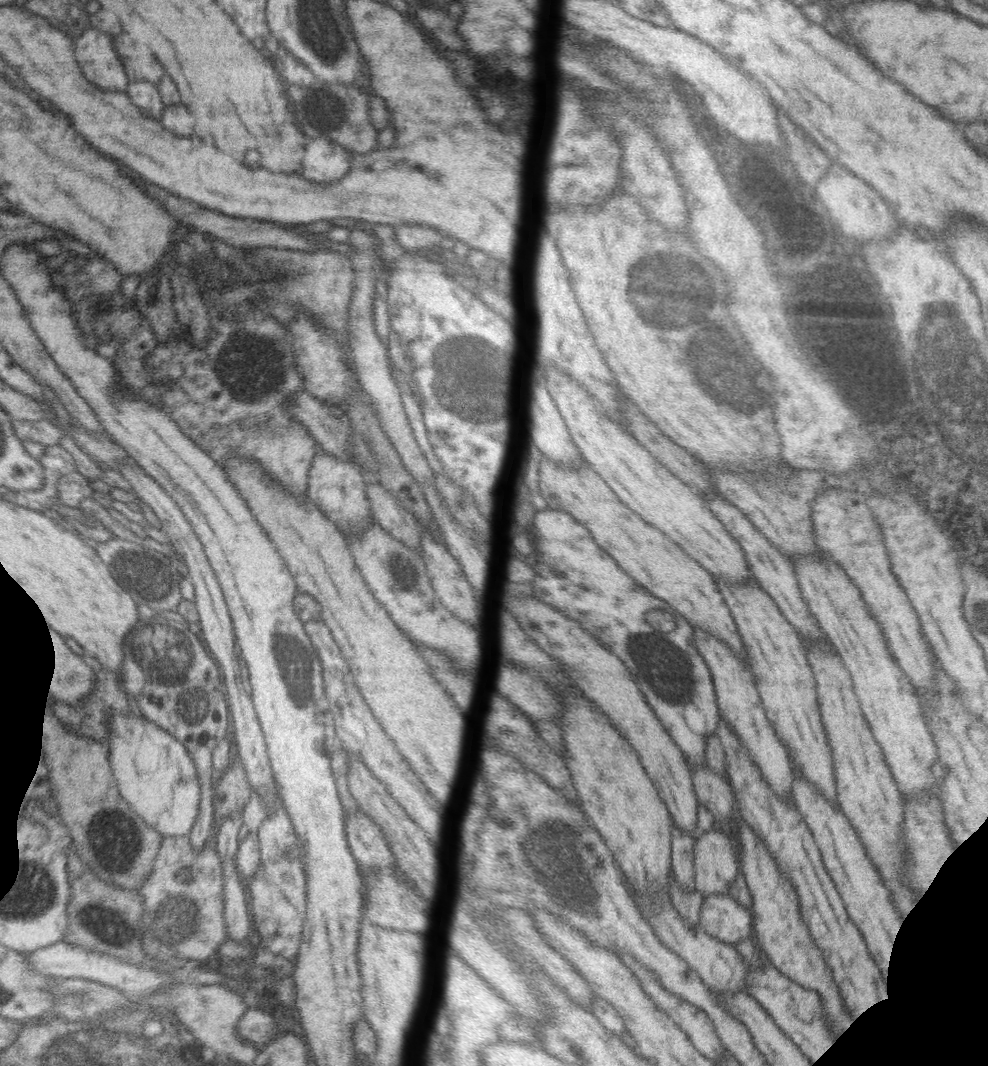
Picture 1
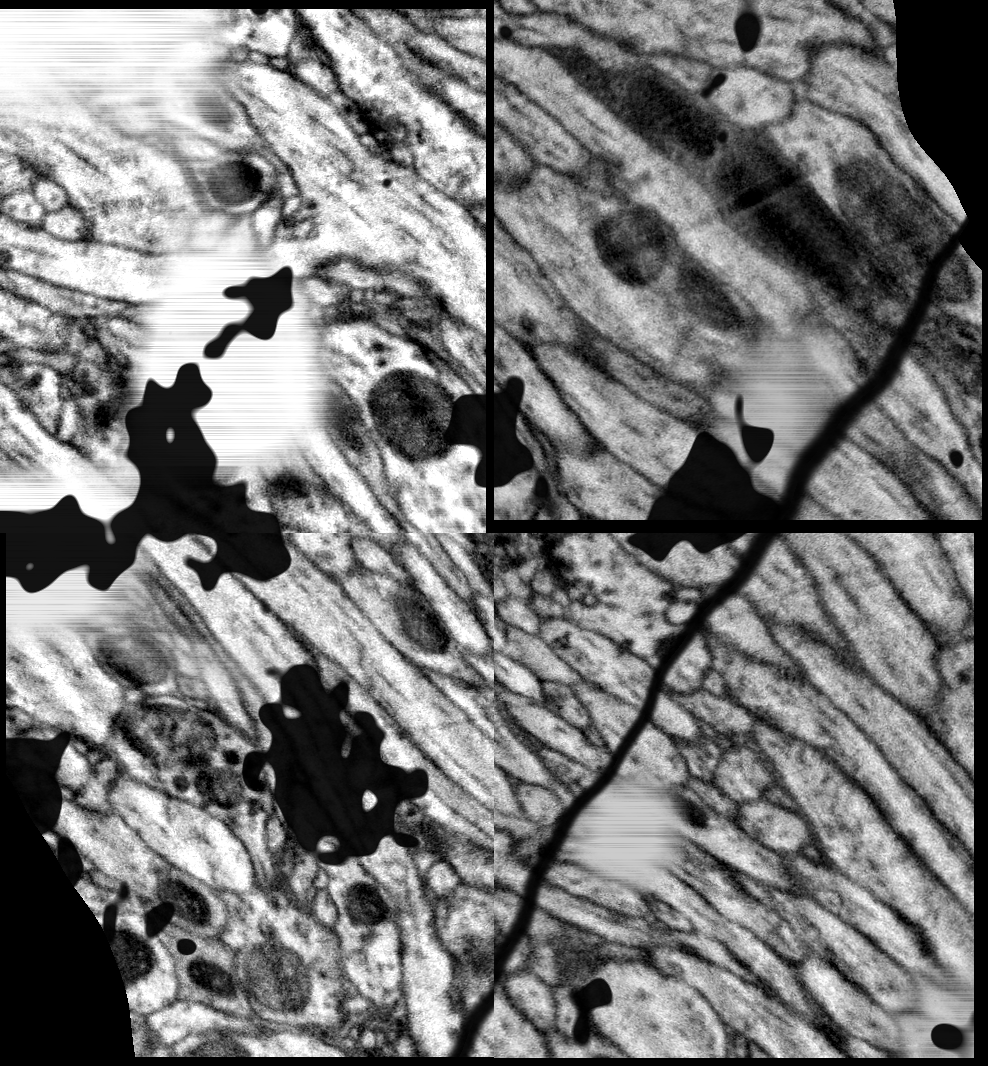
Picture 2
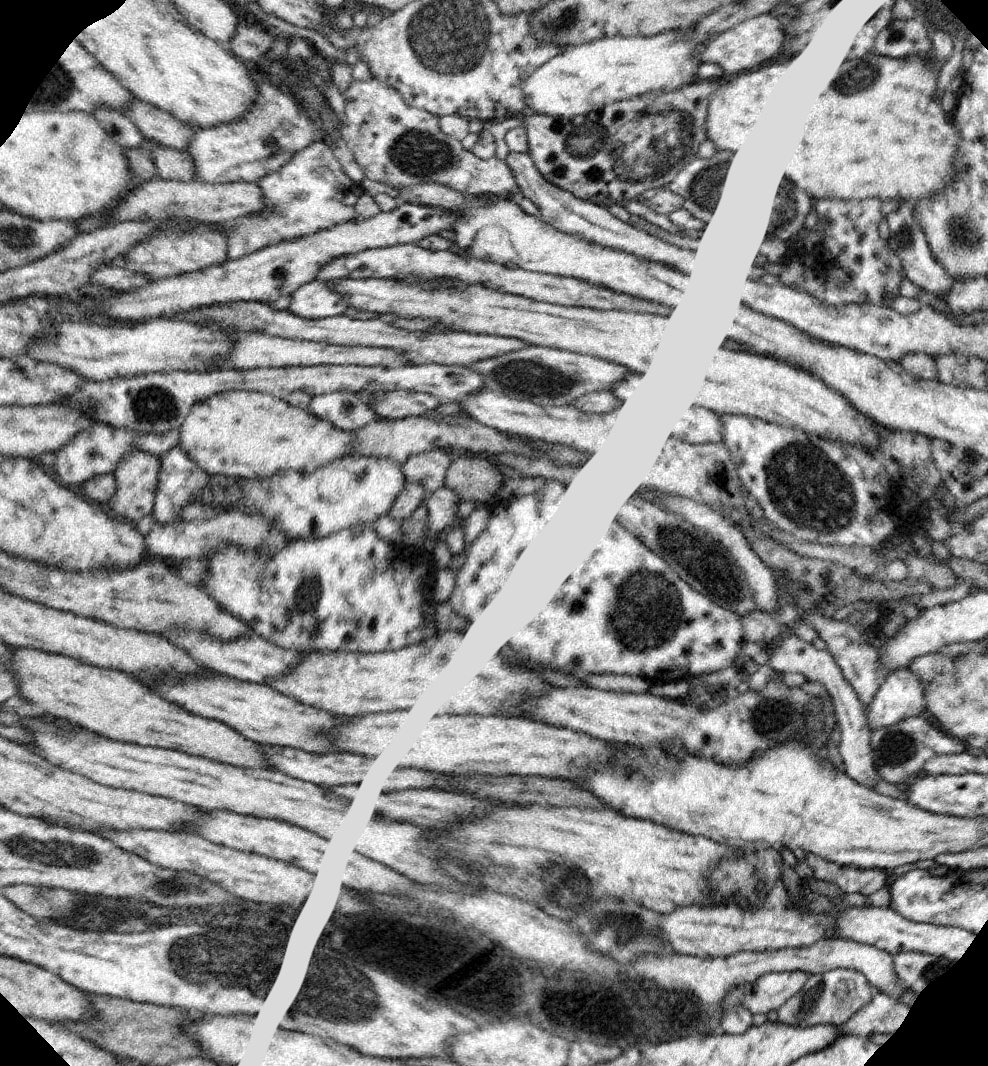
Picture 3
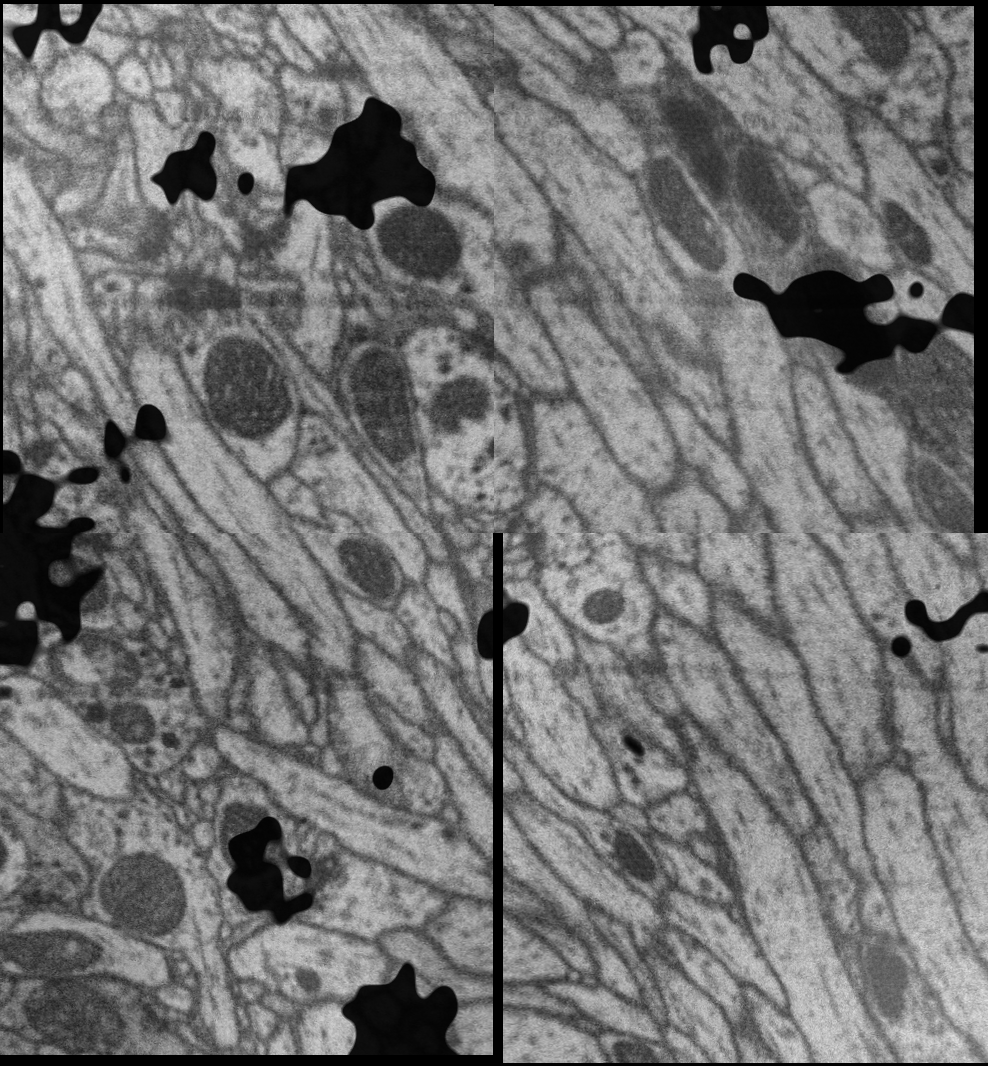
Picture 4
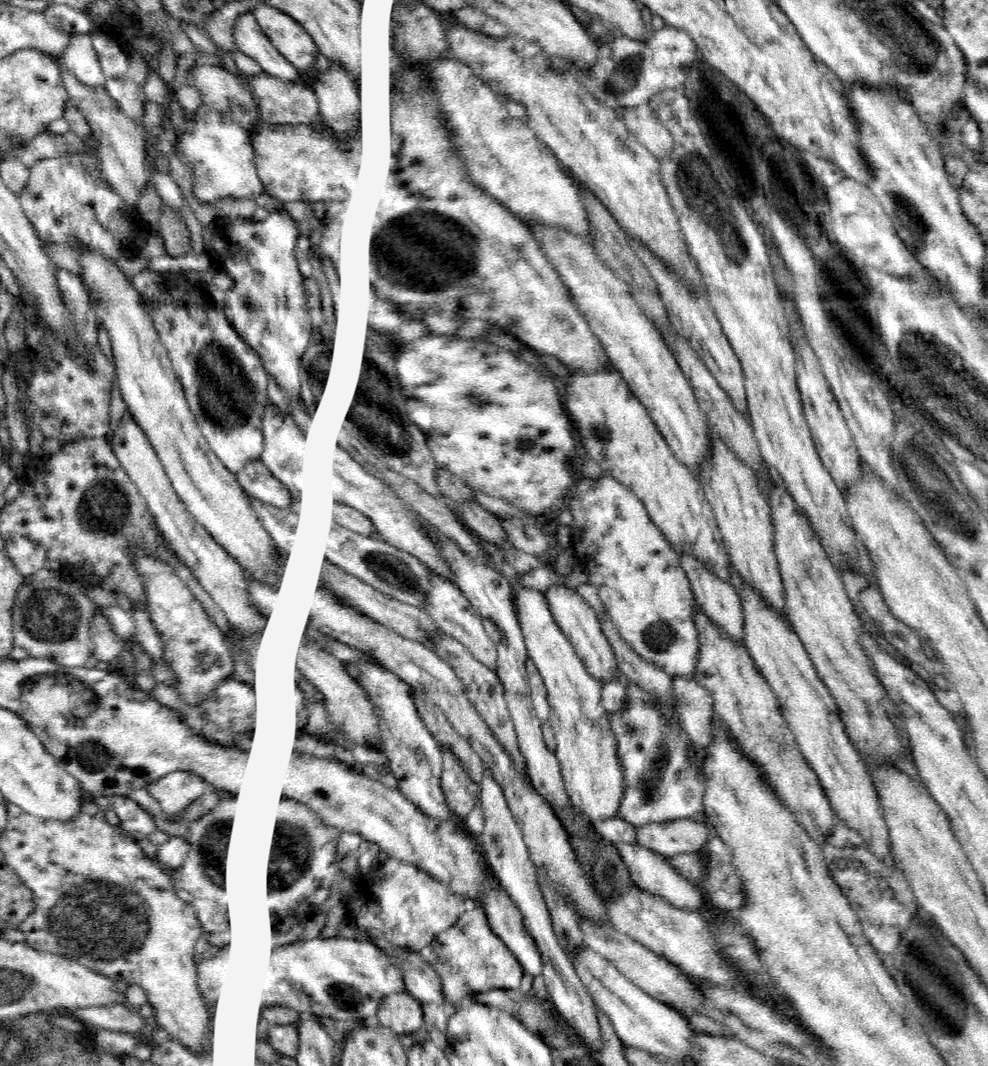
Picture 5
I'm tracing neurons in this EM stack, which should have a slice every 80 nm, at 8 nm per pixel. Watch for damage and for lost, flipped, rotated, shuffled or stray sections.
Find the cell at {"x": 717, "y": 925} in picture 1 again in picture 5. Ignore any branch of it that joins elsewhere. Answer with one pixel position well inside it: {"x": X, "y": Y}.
{"x": 652, "y": 874}

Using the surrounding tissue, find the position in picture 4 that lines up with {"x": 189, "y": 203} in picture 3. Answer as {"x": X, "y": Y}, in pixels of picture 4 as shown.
{"x": 441, "y": 961}

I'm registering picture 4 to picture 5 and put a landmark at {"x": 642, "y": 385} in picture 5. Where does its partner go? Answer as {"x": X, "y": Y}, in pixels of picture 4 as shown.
{"x": 591, "y": 392}

